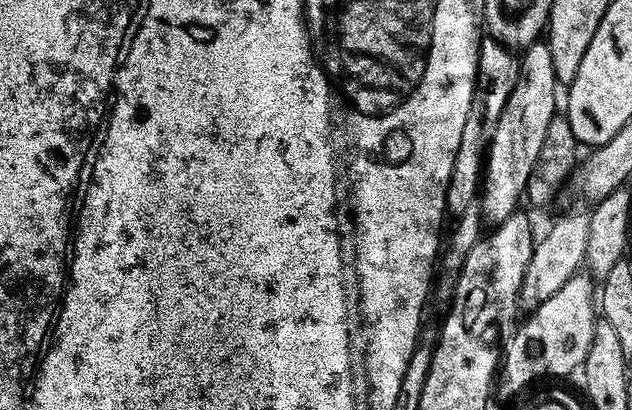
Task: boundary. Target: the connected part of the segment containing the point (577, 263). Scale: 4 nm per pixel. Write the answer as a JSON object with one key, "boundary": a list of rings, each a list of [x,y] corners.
{"boundary":[[[564,214],[548,230],[548,235],[537,241],[528,271],[524,277],[524,287],[520,290],[519,309],[531,312],[574,277],[585,265],[590,240],[591,217],[585,214]]]}

